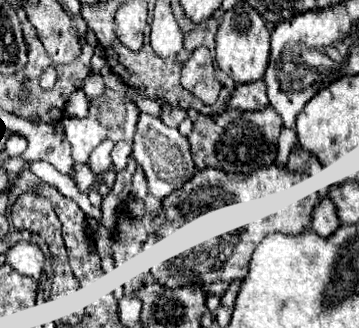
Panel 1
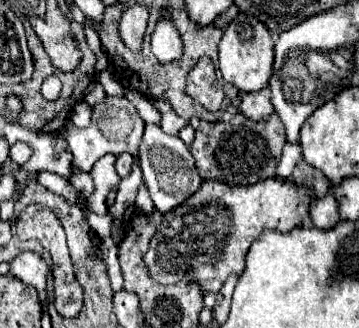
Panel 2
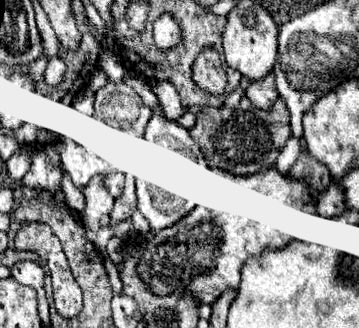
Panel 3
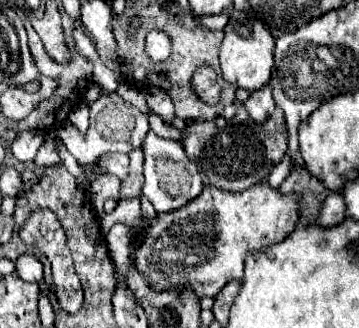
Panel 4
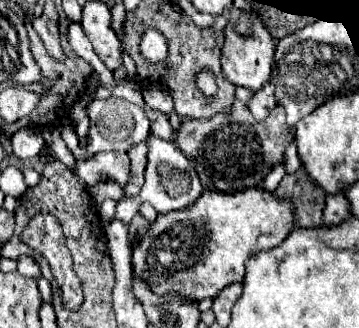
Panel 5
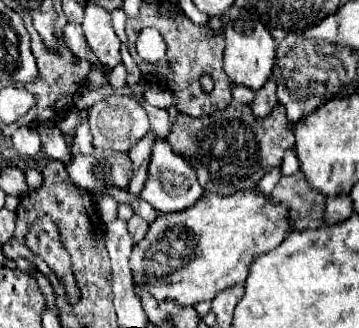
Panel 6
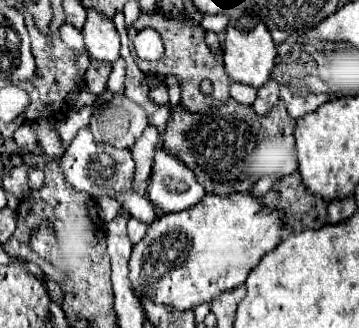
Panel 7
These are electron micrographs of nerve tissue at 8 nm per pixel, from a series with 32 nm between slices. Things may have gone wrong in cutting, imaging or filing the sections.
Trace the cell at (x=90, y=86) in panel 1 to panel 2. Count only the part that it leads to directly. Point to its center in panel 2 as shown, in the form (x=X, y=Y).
(x=95, y=93)

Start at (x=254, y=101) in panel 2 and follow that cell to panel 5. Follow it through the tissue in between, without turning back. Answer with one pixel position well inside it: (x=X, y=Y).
(x=263, y=102)

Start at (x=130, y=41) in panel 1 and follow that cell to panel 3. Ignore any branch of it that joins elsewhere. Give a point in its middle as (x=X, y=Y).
(x=137, y=15)

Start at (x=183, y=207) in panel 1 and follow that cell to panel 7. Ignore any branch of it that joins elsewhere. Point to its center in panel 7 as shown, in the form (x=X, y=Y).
(x=187, y=259)

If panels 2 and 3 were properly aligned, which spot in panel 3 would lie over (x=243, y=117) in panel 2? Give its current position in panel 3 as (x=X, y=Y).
(x=247, y=104)

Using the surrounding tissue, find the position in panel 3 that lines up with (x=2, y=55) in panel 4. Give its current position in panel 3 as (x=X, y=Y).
(x=9, y=31)

